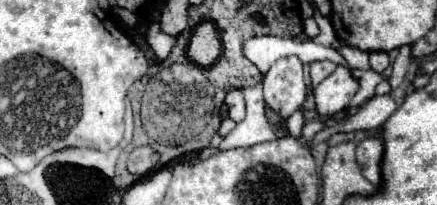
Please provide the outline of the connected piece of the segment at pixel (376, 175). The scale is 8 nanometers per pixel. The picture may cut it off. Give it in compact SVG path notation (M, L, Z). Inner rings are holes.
M366 138L356 148L358 166L374 186L382 186L382 156L384 142L380 138Z

